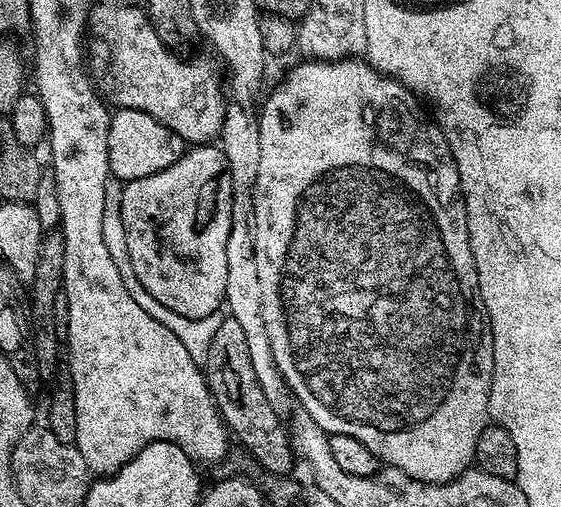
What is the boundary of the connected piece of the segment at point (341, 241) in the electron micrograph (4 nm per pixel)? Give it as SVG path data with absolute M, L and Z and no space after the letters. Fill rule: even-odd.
M352 58L352 59L350 59L350 60L313 60L313 59L308 59L308 60L307 60L307 61L306 61L306 62L303 62L303 63L307 63L307 64L299 64L299 65L297 65L297 66L296 66L296 68L295 68L295 69L293 69L293 70L292 70L292 72L291 72L291 73L289 73L289 74L288 74L288 76L287 76L287 81L285 81L285 82L284 82L284 84L279 84L279 85L277 85L277 86L276 86L276 88L275 88L275 89L273 89L273 90L272 90L272 92L271 92L271 93L269 93L269 94L268 94L268 96L267 96L267 101L265 101L265 102L264 102L264 104L263 104L263 109L261 109L261 110L260 110L260 109L258 109L258 112L257 112L257 119L258 119L258 122L259 122L259 133L260 133L260 134L261 134L261 166L260 166L260 167L259 167L259 169L257 169L257 182L256 182L256 183L255 183L255 257L256 257L256 258L257 258L257 279L258 279L258 280L260 280L260 281L261 281L261 314L262 314L262 315L263 315L263 316L264 316L264 317L265 317L265 330L266 330L266 331L267 331L267 332L268 332L268 334L269 334L269 346L273 346L273 358L274 358L274 359L275 359L275 361L276 361L276 362L277 362L277 366L278 366L278 367L279 367L279 372L280 372L280 373L281 373L281 374L282 374L282 376L283 376L283 381L284 381L284 383L285 383L285 384L286 384L286 385L287 385L287 387L288 387L288 389L289 389L289 392L290 392L290 395L291 395L291 396L292 396L292 397L294 397L294 399L295 399L295 396L296 396L296 398L297 398L297 399L299 399L299 401L297 401L297 404L298 404L298 407L301 407L301 408L303 408L303 409L304 409L304 410L305 410L305 411L307 411L307 412L308 412L308 414L310 414L310 416L311 416L311 417L312 417L312 418L313 418L313 422L317 422L317 426L321 426L321 427L322 427L322 428L323 428L323 430L324 430L324 432L326 432L326 433L328 433L328 434L330 434L330 435L331 435L331 436L348 436L348 437L349 437L349 438L357 438L357 442L361 442L361 446L365 446L365 447L366 447L366 448L367 448L367 449L368 449L368 450L370 450L370 451L371 451L371 453L372 453L372 454L373 454L373 455L375 455L375 457L376 457L376 458L378 458L378 460L380 460L380 461L381 461L381 462L382 462L382 463L383 463L383 464L384 464L384 465L386 465L386 467L389 467L389 468L396 468L396 469L397 469L397 470L401 470L401 471L402 471L402 472L404 472L404 473L405 473L405 474L409 474L409 478L417 478L417 479L418 479L418 480L419 480L419 481L420 481L420 482L421 482L421 483L422 483L422 484L444 484L444 483L445 483L445 482L449 482L449 481L450 481L450 480L452 480L452 479L453 479L453 478L457 478L457 477L458 477L458 476L459 476L459 475L461 475L461 473L462 473L462 472L466 472L466 471L468 471L468 469L470 469L470 468L471 468L471 467L472 467L472 464L473 464L473 461L474 461L474 459L475 459L475 451L476 451L476 450L477 450L477 438L481 438L481 434L482 434L482 433L483 433L483 432L484 432L484 431L485 431L485 430L486 430L486 428L487 428L487 427L489 427L489 390L490 390L490 389L491 389L491 375L492 375L492 374L493 374L493 334L492 334L492 333L491 333L491 323L490 323L490 322L488 322L488 321L487 321L487 314L486 314L486 312L484 312L484 311L483 311L483 309L482 309L482 307L480 307L480 305L479 305L479 304L478 304L478 303L477 303L477 301L478 301L478 299L479 299L479 283L478 283L478 282L477 282L477 266L476 266L476 265L475 265L475 263L474 263L474 262L473 262L473 250L472 250L472 249L471 249L471 243L470 243L470 242L469 242L469 226L468 226L468 225L467 225L467 202L466 202L466 200L464 200L464 199L463 199L463 194L462 194L462 192L460 192L460 190L459 190L459 175L458 175L458 174L457 174L457 162L456 162L456 161L455 161L455 159L454 159L454 158L453 158L453 154L452 154L452 153L451 153L451 151L450 151L450 150L449 150L449 142L448 142L448 141L447 141L447 139L446 139L446 138L445 138L445 134L444 134L444 133L443 133L443 132L442 132L442 130L440 130L440 129L439 129L439 126L438 126L438 124L436 124L436 123L435 123L435 121L434 121L434 119L432 119L432 117L431 117L431 116L430 116L430 115L429 115L429 112L428 112L428 109L427 109L427 108L426 108L426 107L424 107L424 105L423 105L423 104L422 104L422 103L421 103L421 101L420 101L420 99L419 99L419 97L417 97L417 96L414 96L414 95L413 95L413 93L412 93L412 92L411 92L411 91L409 91L409 89L407 89L407 87L405 87L405 85L403 85L403 84L401 84L401 83L399 83L399 81L398 81L398 80L395 80L395 79L394 79L394 78L393 78L393 77L391 77L391 76L383 76L383 75L381 75L381 74L380 74L380 73L379 73L379 72L378 72L378 71L377 71L377 70L376 70L376 69L375 69L375 68L372 68L372 67L371 67L371 65L370 65L370 64L368 64L368 63L366 63L366 62L364 62L364 61L363 61L363 60L362 60L362 59L359 59L359 58Z

